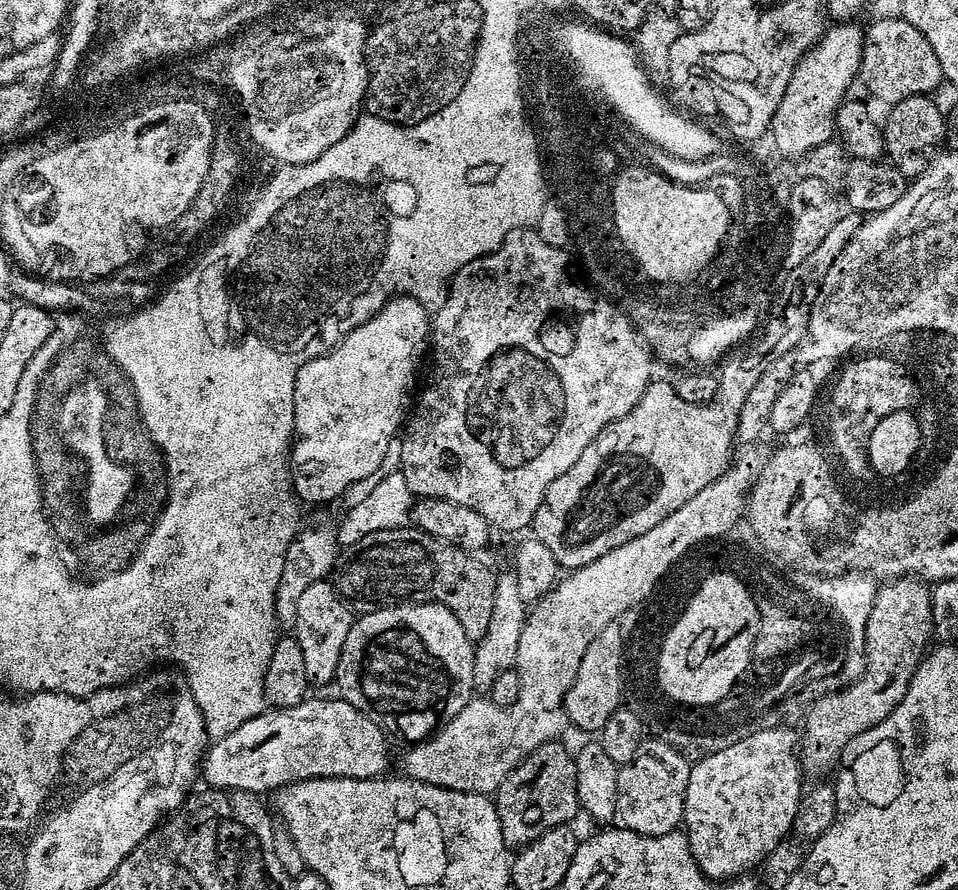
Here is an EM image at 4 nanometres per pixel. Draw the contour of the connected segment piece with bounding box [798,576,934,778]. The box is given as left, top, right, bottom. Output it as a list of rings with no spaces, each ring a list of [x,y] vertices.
[[[902,576],[881,583],[876,590],[869,617],[865,622],[864,673],[854,681],[837,687],[837,692],[817,695],[815,708],[802,720],[804,733],[798,736],[798,759],[800,771],[805,777],[824,778],[837,767],[842,750],[854,737],[885,720],[900,704],[904,688],[888,688],[904,659],[919,644],[928,640],[928,631],[933,631],[932,594],[929,585],[919,578]]]

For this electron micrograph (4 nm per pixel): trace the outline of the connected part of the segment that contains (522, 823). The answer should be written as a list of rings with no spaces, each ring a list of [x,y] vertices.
[[[560,742],[538,746],[520,761],[517,768],[506,774],[503,782],[496,787],[494,803],[502,838],[512,850],[538,839],[546,830],[567,825],[568,819],[578,812],[573,753],[568,753]]]

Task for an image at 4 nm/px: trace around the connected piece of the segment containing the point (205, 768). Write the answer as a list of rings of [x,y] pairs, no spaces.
[[[305,698],[301,704],[289,708],[272,708],[259,712],[250,722],[242,722],[238,730],[215,741],[202,757],[202,780],[216,790],[235,790],[261,794],[270,788],[278,790],[285,784],[298,780],[313,780],[316,776],[345,776],[359,780],[371,780],[385,775],[388,768],[388,740],[380,728],[366,714],[362,714],[350,702],[336,700],[312,700]]]

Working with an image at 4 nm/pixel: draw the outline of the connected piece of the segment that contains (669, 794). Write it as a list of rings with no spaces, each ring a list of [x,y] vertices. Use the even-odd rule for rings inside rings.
[[[655,738],[641,739],[634,756],[616,769],[616,816],[619,823],[631,832],[643,836],[661,836],[677,831],[684,818],[684,798],[691,769],[689,757],[672,748],[666,741]]]

